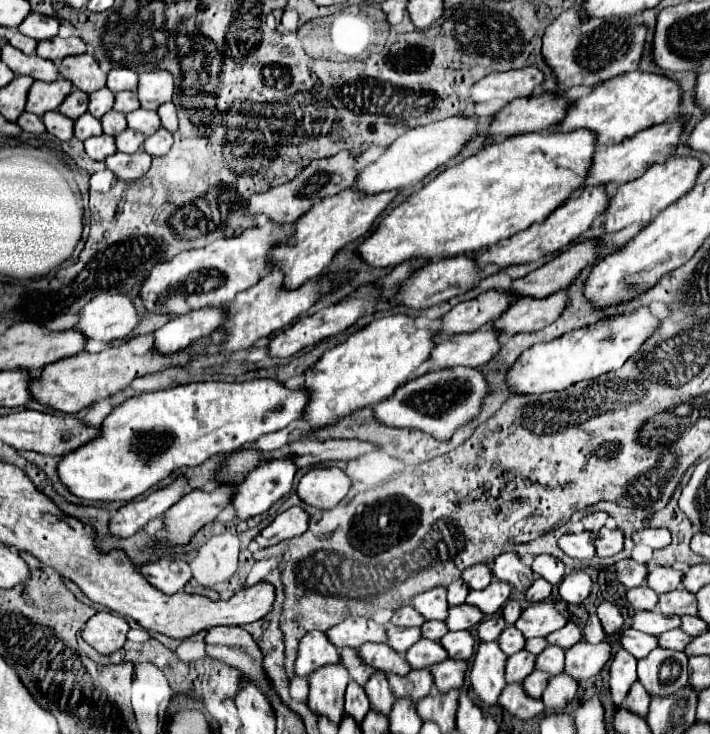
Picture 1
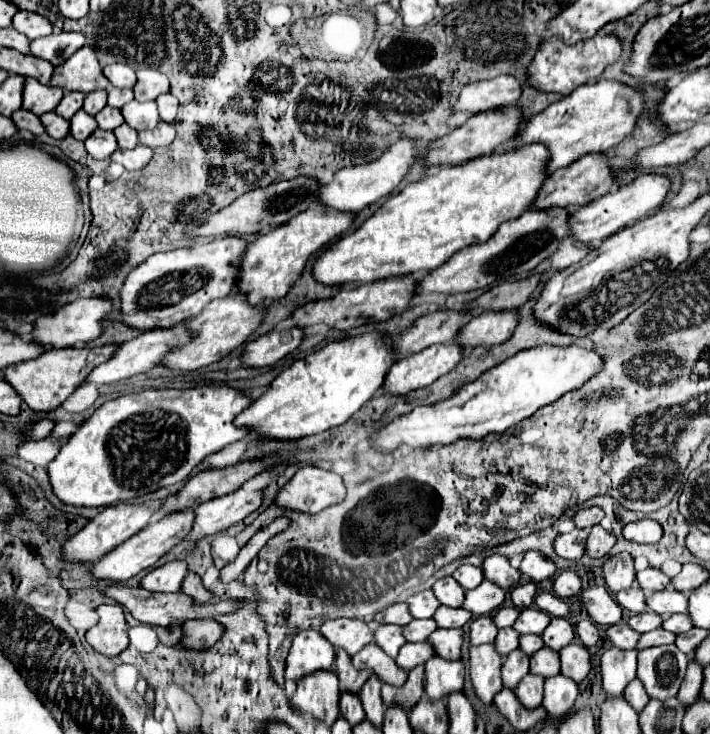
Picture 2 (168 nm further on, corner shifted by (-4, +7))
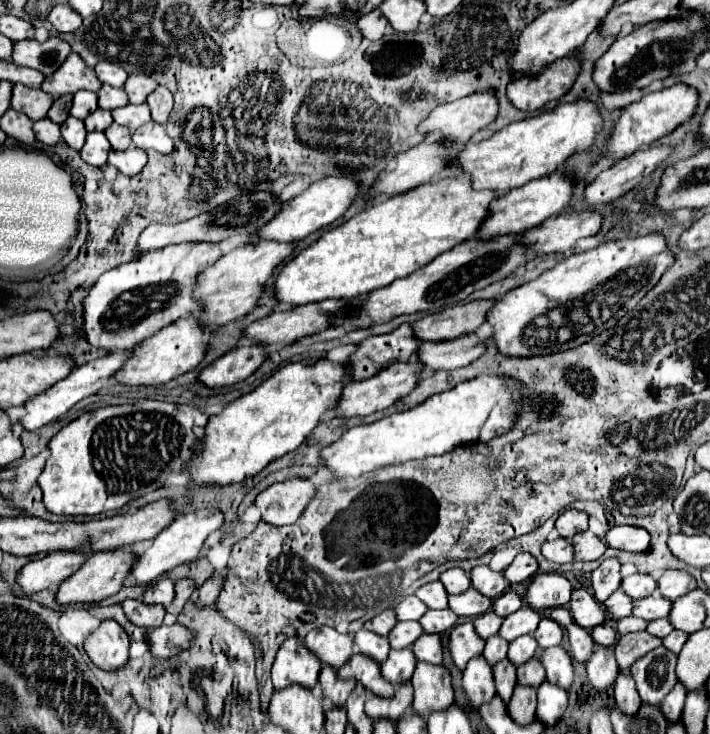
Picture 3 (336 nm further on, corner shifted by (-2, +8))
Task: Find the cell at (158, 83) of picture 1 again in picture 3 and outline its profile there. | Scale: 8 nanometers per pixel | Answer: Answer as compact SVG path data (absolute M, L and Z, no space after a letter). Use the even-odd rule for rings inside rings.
M130 74L126 84L124 84L124 90L128 92L130 104L146 102L146 98L150 96L150 92L154 88L158 88L158 82L146 74Z

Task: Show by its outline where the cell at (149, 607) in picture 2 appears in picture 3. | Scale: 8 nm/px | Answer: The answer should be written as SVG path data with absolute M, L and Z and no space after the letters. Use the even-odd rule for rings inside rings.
M124 600L122 602L126 618L136 624L136 626L146 626L146 628L158 628L162 624L162 618L166 614L166 608L162 604L144 604L140 600Z

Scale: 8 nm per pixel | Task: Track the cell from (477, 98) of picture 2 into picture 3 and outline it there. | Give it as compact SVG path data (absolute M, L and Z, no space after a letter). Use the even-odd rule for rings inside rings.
M474 92L454 102L440 104L432 110L428 120L420 124L420 132L428 134L432 130L440 130L446 142L462 148L470 136L486 128L498 114L498 100L494 92Z

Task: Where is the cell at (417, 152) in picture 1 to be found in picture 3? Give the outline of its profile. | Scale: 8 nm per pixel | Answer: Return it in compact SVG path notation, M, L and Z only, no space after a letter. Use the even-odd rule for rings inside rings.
M326 176L326 178L318 180L318 182L314 182L304 194L290 200L266 226L260 228L258 236L264 238L264 240L278 240L278 242L302 240L302 238L310 236L310 234L314 234L316 230L332 224L340 216L344 216L344 212L350 208L350 204L360 194L362 194L362 184L354 184L352 178Z

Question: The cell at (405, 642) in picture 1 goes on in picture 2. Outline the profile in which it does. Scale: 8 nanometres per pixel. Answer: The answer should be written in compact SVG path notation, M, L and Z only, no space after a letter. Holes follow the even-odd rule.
M380 625L378 629L374 629L374 641L392 659L398 655L400 647L406 643L406 639L402 637L402 627L400 625Z

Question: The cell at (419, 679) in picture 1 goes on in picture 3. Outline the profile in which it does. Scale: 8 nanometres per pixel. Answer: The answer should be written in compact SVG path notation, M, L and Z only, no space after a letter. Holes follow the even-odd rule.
M412 682L398 684L396 686L396 696L392 698L392 714L400 716L410 706L412 706Z

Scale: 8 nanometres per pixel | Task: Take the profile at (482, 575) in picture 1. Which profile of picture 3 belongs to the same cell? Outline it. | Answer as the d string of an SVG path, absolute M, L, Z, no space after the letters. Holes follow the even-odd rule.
M450 568L440 576L440 582L448 590L448 594L462 594L470 588L470 576L462 568Z

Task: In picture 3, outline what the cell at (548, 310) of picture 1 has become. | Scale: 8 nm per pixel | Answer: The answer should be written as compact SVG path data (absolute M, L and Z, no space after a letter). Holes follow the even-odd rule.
M474 332L468 336L460 336L456 340L442 342L422 342L418 350L418 358L424 364L426 372L438 370L456 370L474 360L478 360L486 352L486 344L478 340Z

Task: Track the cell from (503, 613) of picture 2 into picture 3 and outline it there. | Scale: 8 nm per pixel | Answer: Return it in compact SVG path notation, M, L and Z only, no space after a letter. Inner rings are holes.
M490 610L488 614L482 614L482 616L478 616L478 618L474 620L474 628L476 628L476 632L486 640L488 636L498 634L502 622L504 622L504 618L502 618L502 616L496 616L496 614Z

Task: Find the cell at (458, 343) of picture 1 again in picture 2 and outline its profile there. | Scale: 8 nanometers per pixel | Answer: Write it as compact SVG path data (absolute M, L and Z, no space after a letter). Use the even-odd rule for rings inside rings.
M432 345L420 353L394 361L384 379L384 389L390 395L408 395L414 389L428 387L438 377L450 373L462 359L462 351L454 345Z

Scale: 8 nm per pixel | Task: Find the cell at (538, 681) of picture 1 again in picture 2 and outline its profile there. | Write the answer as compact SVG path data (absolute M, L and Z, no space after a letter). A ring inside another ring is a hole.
M530 673L520 681L520 685L516 687L514 693L526 709L536 709L542 705L542 685L544 685L542 677L534 677Z

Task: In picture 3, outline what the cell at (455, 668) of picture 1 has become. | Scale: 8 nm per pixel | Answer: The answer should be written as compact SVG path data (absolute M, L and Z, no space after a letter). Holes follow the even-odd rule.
M418 662L412 676L414 686L414 710L428 718L436 710L444 710L454 702L452 674L444 666L432 666Z

